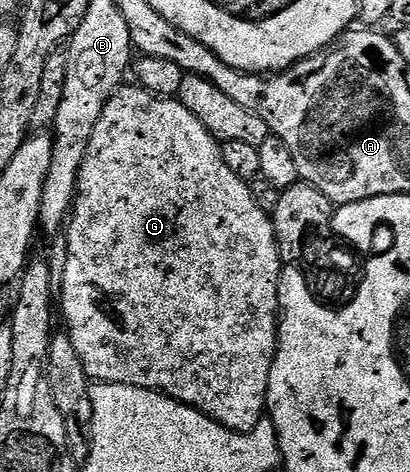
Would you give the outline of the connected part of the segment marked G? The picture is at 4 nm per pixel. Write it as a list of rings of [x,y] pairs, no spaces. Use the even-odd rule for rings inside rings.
[[[123,84],[111,94],[104,104],[104,112],[100,112],[100,120],[96,120],[95,132],[79,169],[77,193],[72,198],[65,236],[66,267],[62,274],[60,270],[60,314],[66,317],[65,329],[76,344],[76,352],[80,352],[80,360],[84,360],[89,378],[95,383],[111,382],[156,390],[201,410],[214,422],[241,434],[259,429],[258,421],[267,413],[270,369],[278,351],[278,283],[282,281],[284,263],[278,255],[271,215],[258,206],[249,185],[224,164],[218,139],[206,131],[204,124],[200,124],[177,97],[157,98],[137,84]]]

